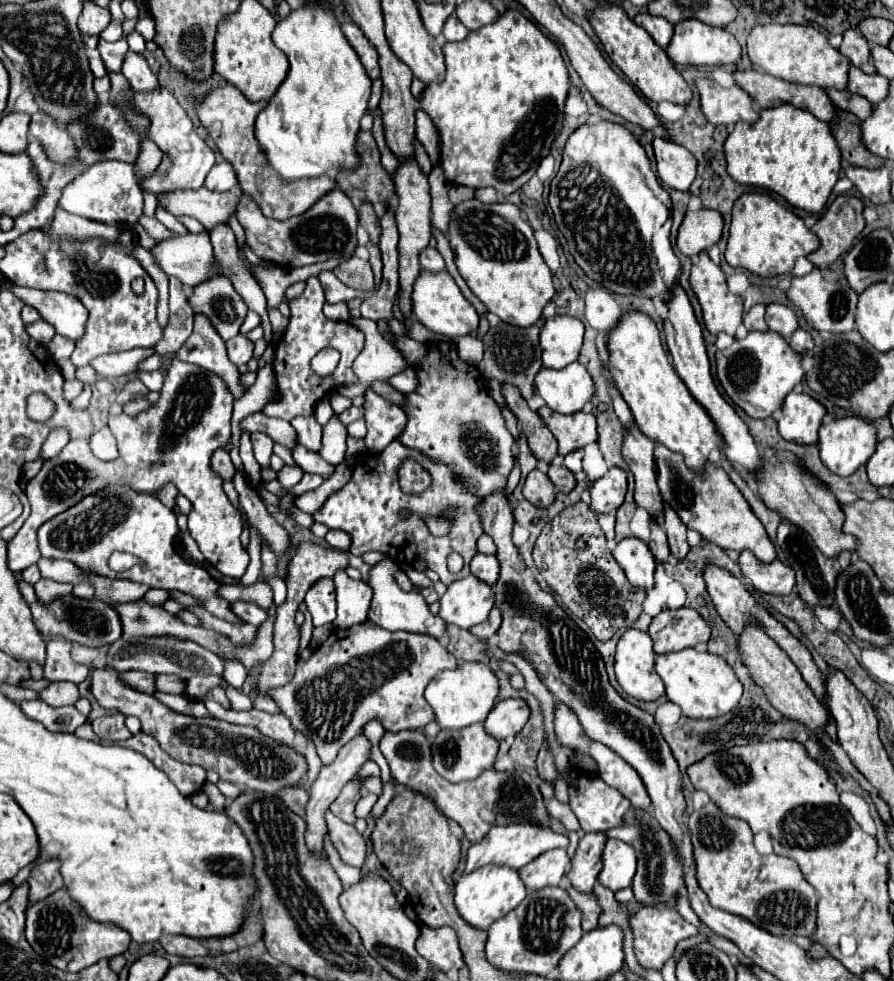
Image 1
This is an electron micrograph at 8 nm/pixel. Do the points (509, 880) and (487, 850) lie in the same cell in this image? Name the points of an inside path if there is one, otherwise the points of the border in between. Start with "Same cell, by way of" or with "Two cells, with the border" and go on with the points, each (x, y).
Two cells, with the border (463, 874), (473, 873), (476, 869), (483, 868), (484, 865), (489, 864), (507, 865), (509, 868), (519, 870)

